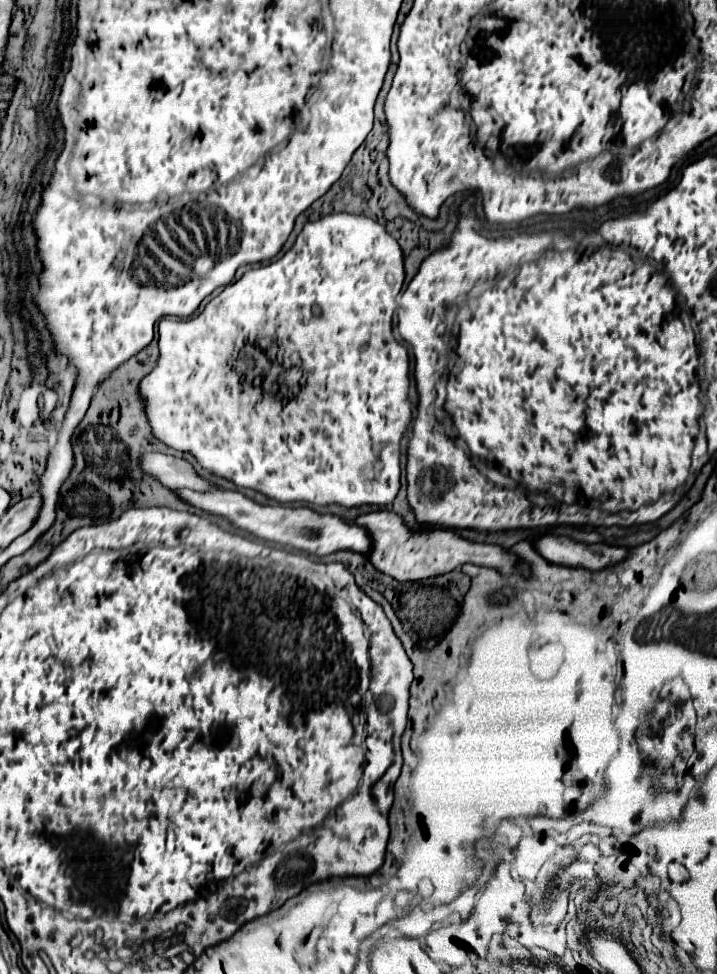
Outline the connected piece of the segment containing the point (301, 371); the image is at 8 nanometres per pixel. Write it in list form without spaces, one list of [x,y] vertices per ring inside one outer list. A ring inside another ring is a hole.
[[[338,212],[338,214],[328,214],[322,220],[316,222],[306,222],[302,232],[298,234],[294,246],[276,262],[268,266],[260,266],[256,270],[246,272],[238,282],[226,286],[214,300],[206,304],[206,308],[188,320],[170,320],[164,318],[158,324],[160,332],[160,358],[156,368],[144,376],[138,384],[140,396],[144,400],[144,414],[148,418],[148,424],[152,428],[152,436],[166,444],[168,448],[176,452],[186,452],[192,454],[202,470],[206,470],[210,476],[224,478],[234,482],[240,488],[252,488],[260,494],[264,494],[270,500],[288,504],[288,502],[310,502],[316,506],[332,506],[338,504],[342,508],[360,508],[364,504],[370,506],[388,506],[396,498],[400,490],[400,442],[402,436],[410,424],[412,418],[412,404],[408,398],[410,390],[410,358],[408,358],[408,348],[400,344],[394,334],[392,334],[392,316],[396,310],[396,296],[404,284],[404,254],[398,242],[386,232],[386,228],[368,216],[362,214],[348,214],[348,212]],[[272,336],[276,342],[270,350],[270,356],[278,360],[280,364],[292,364],[286,366],[284,372],[278,372],[278,390],[274,390],[278,396],[274,398],[262,398],[262,384],[260,380],[252,382],[250,390],[242,388],[242,376],[238,376],[240,366],[238,364],[248,364],[242,372],[250,372],[252,364],[246,356],[246,344],[254,344],[256,338]],[[294,352],[296,360],[284,362],[286,356]],[[288,400],[294,400],[294,406],[284,406]]]

